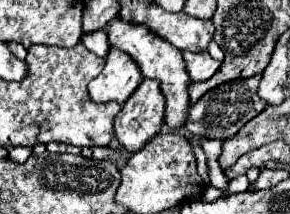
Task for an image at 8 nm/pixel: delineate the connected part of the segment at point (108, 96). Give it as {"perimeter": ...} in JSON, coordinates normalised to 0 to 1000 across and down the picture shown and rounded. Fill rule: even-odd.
{"perimeter":[[[383,224],[362,271],[355,336],[307,393],[307,449],[321,477],[431,477],[472,402],[493,383],[493,346],[472,290],[424,234]]]}

